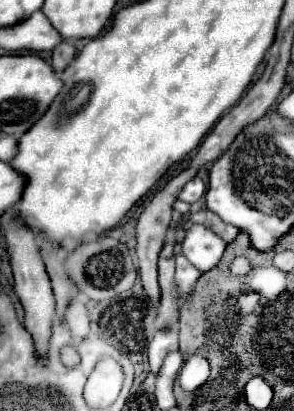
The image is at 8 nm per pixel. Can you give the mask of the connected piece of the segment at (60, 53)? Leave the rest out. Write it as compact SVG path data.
M63 41L63 43L59 43L59 45L53 49L53 61L51 61L51 65L53 65L53 69L57 71L57 75L59 75L61 71L65 71L65 67L73 61L75 51L77 51L77 49L75 49L69 41Z

